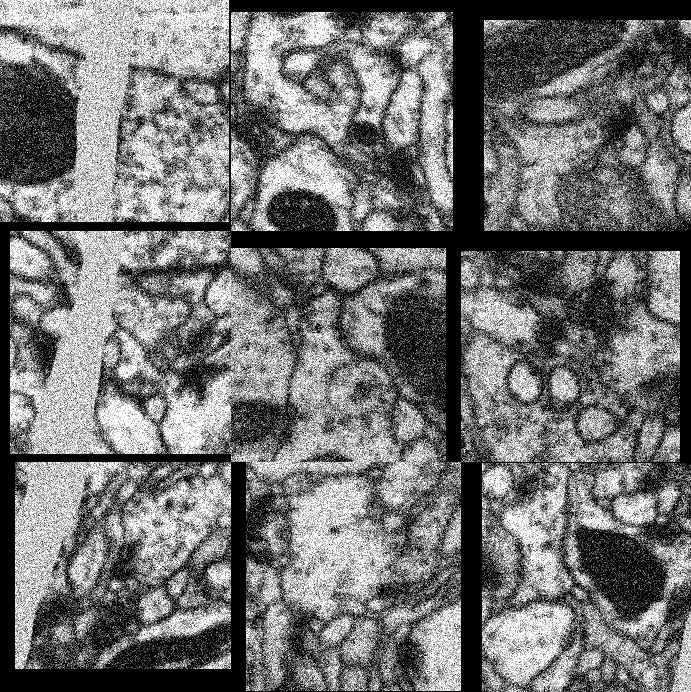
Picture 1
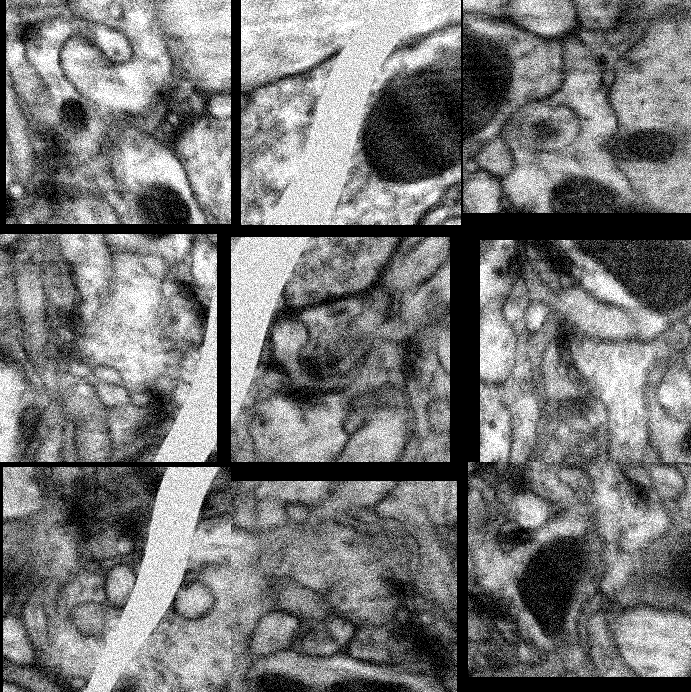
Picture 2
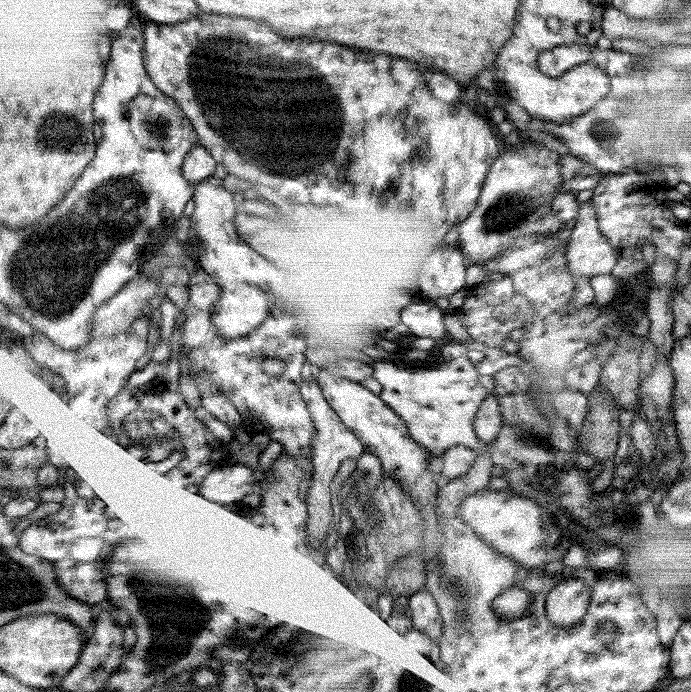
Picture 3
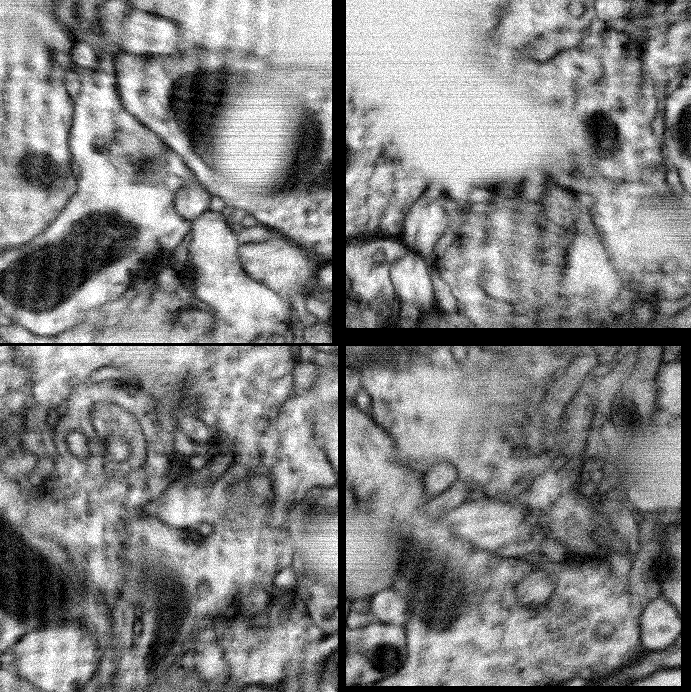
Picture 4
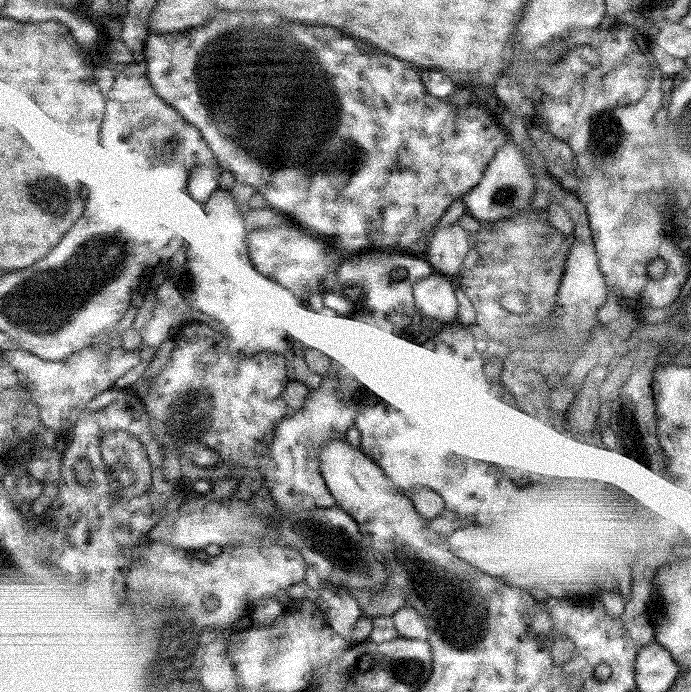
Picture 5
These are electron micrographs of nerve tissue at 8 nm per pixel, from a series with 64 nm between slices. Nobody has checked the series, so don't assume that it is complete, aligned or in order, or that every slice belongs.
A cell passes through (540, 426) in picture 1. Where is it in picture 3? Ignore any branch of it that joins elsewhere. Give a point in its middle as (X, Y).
(533, 677)

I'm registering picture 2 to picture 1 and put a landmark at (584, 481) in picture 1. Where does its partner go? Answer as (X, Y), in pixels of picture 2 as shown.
(577, 481)

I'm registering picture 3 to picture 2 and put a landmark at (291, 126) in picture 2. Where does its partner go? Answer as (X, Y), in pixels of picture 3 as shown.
(376, 107)

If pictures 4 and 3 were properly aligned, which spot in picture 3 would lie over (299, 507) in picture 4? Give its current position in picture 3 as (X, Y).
(336, 479)

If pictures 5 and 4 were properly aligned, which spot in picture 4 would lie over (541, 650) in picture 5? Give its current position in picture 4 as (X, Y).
(533, 618)

